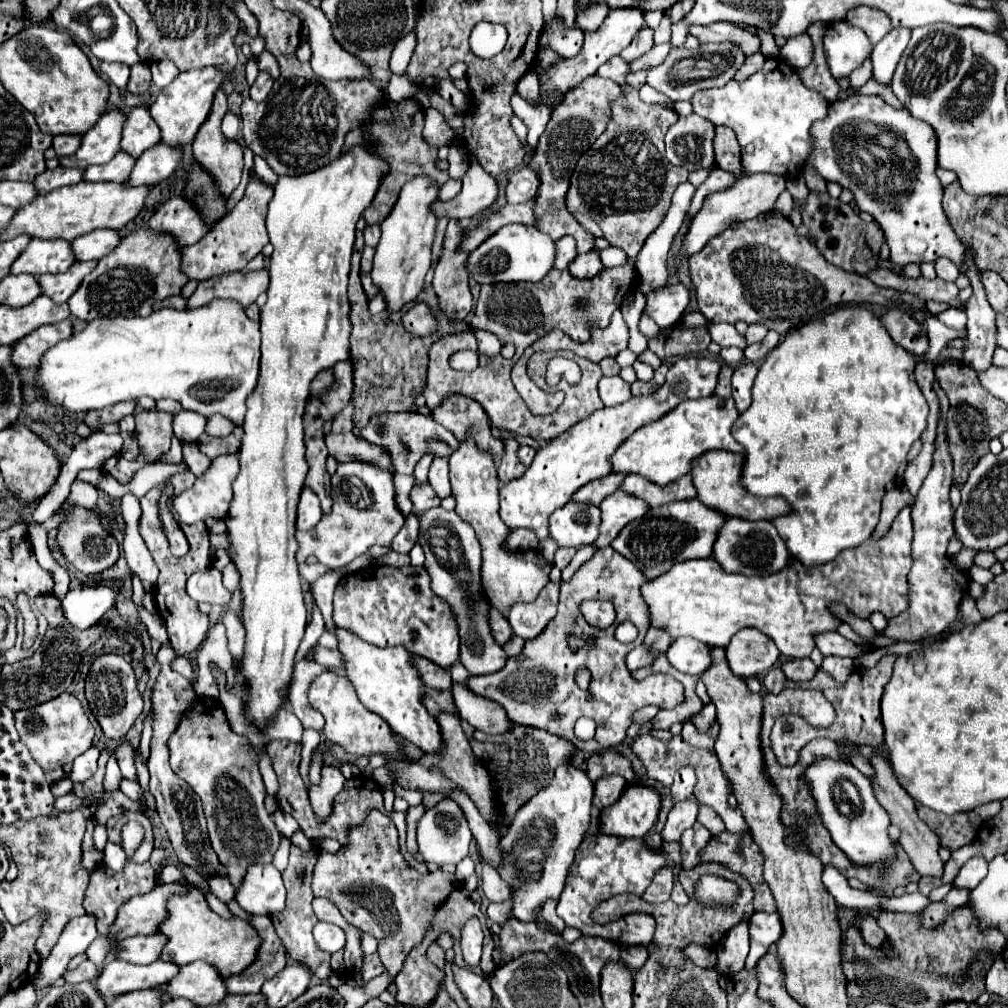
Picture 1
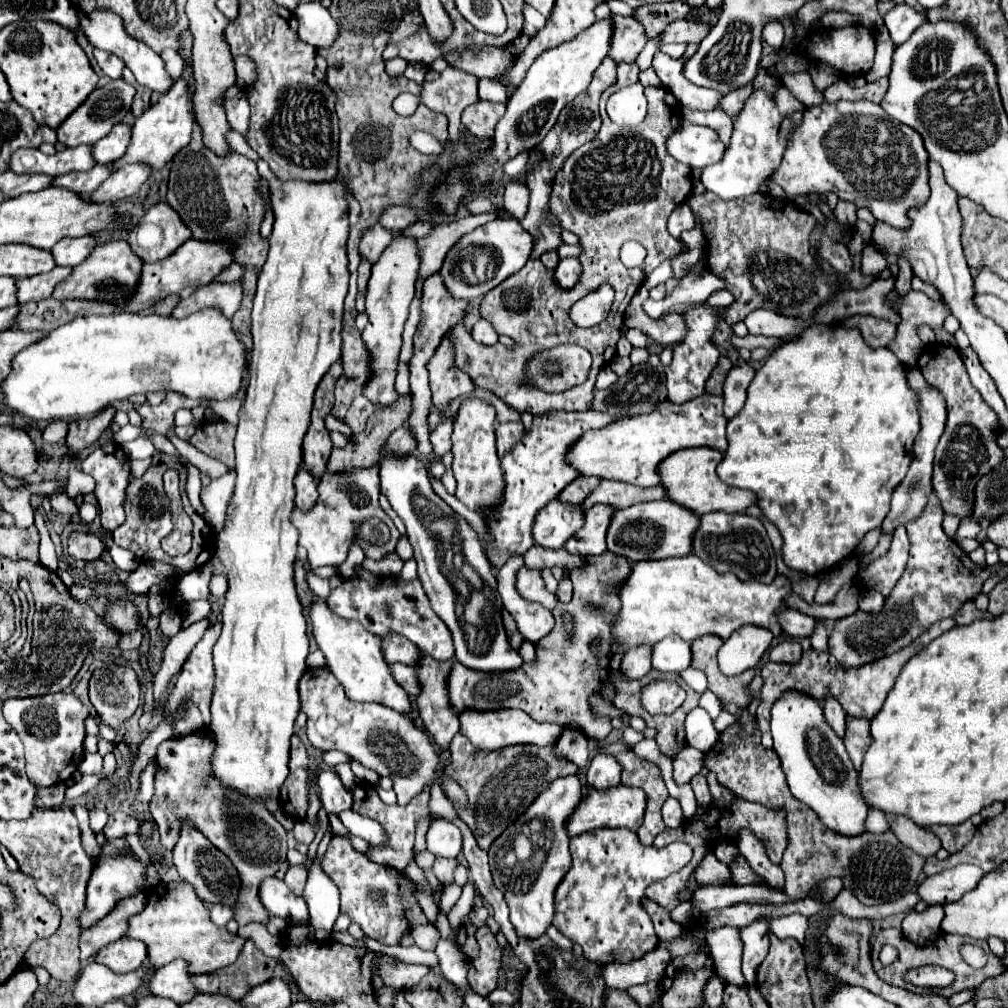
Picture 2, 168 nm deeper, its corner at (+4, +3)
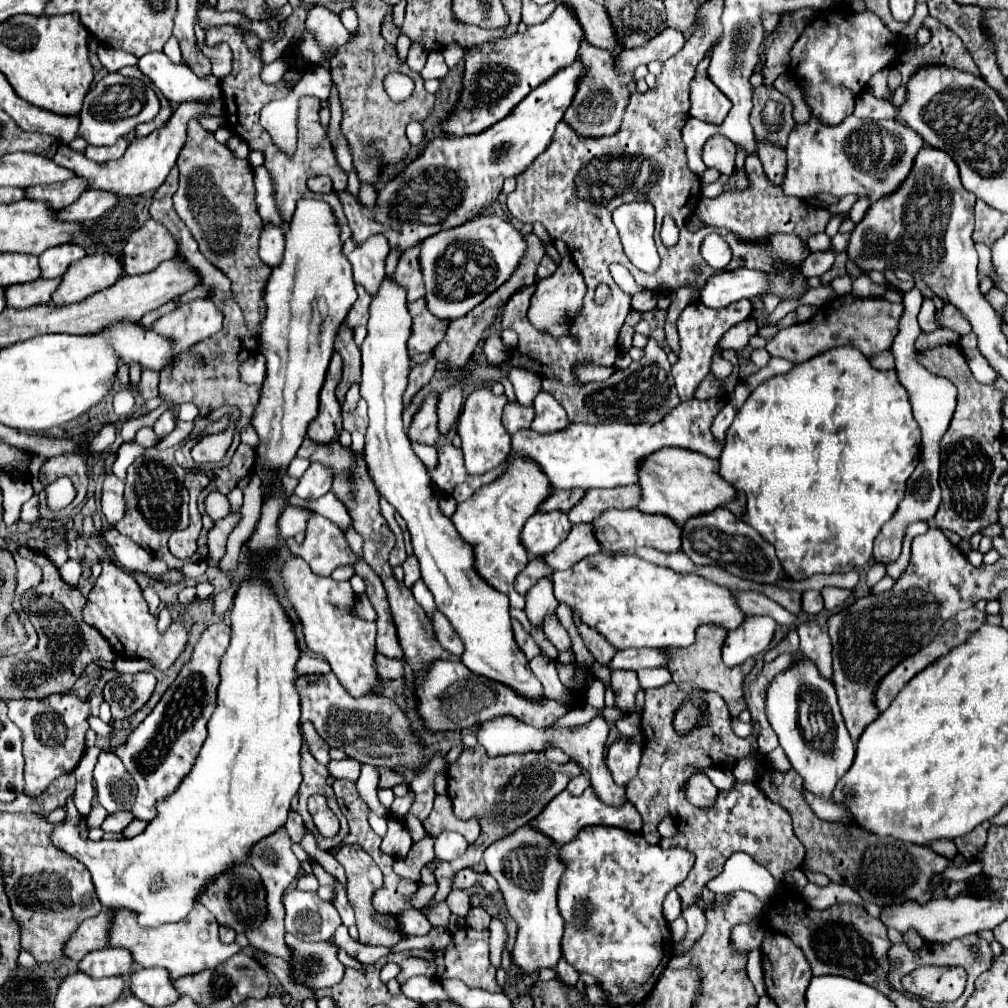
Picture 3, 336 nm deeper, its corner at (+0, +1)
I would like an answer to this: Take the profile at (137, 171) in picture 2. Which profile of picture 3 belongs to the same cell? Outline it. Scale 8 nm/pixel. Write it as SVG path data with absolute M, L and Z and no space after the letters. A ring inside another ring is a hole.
M87 190L79 196L77 202L63 208L59 212L59 218L69 222L87 222L111 210L117 204L117 200L119 200L117 194L109 194L103 190Z

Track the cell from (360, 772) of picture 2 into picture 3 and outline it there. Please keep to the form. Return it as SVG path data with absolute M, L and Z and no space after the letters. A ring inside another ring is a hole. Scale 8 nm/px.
M343 758L343 760L339 760L339 762L331 760L327 768L329 768L329 774L331 774L333 778L357 780L359 774L361 774L361 764L355 762L355 760L351 760L351 758Z

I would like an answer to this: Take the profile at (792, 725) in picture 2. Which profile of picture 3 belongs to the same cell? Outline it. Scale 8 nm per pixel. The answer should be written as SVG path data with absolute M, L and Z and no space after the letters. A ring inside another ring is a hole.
M801 658L803 662L799 662L797 666L781 672L779 676L775 676L775 680L769 684L767 688L767 718L775 730L775 734L779 736L779 744L785 750L791 766L795 772L799 772L799 776L803 778L803 790L831 802L833 798L833 790L839 782L839 778L849 770L849 766L853 764L853 756L855 756L855 746L847 734L847 728L843 724L841 712L839 712L839 704L837 704L837 694L831 682L823 680L813 664L813 660L809 658ZM803 692L815 692L821 696L821 700L831 708L833 714L833 722L835 722L835 744L831 748L831 752L823 754L821 750L813 750L801 734L799 728L799 716L797 716L797 708L801 702L801 694Z

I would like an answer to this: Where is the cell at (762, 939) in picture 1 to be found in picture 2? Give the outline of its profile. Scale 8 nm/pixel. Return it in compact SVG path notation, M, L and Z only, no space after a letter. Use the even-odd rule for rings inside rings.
M755 920L753 924L741 928L741 938L745 944L743 950L743 976L747 984L755 984L755 974L759 964L765 960L769 950L769 926L765 920Z

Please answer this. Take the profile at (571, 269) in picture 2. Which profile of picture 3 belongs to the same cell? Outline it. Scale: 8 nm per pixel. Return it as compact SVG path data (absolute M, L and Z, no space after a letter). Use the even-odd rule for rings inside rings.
M565 254L553 276L537 280L537 290L531 298L531 306L529 306L527 316L535 328L549 332L549 334L555 334L555 336L563 336L563 334L567 334L567 324L569 324L571 316L581 310L583 294L585 294L585 282L583 282L581 270L575 266L573 258L569 254Z

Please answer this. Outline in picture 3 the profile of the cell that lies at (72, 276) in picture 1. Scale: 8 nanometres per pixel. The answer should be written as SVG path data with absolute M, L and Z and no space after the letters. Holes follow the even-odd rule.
M39 278L19 286L7 286L7 306L13 308L29 308L35 304L49 304L51 294L59 286L61 278Z

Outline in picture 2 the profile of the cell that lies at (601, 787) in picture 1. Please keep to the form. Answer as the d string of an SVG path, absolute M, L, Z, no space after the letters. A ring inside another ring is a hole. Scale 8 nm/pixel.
M597 754L587 770L587 780L593 788L605 790L617 786L621 780L621 766L611 754Z

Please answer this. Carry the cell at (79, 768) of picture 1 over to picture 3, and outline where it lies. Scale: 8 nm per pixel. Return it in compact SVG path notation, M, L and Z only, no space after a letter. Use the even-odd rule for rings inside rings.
M101 752L95 766L95 790L99 804L109 812L131 810L137 794L135 780L113 752Z

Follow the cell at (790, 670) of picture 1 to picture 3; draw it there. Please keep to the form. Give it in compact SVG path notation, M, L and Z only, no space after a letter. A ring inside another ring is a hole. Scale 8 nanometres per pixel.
M791 630L775 648L771 648L767 654L765 654L765 660L775 660L779 654L797 654L799 652L799 636L797 636L797 630Z

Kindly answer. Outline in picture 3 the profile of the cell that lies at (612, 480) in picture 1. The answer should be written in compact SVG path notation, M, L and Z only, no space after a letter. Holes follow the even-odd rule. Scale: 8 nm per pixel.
M555 490L551 492L551 496L543 502L541 510L561 510L561 512L569 512L575 504L579 504L579 500L583 498L585 490Z

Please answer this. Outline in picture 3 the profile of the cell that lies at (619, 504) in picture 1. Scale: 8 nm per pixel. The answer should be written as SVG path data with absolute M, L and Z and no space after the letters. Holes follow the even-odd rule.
M579 524L571 528L567 540L563 540L553 552L545 554L543 558L553 570L567 570L575 562L599 552L599 540L595 534L591 534L591 524Z

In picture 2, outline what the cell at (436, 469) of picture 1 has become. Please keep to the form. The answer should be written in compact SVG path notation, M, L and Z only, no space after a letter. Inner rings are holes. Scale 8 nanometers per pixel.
M441 418L439 426L431 430L431 444L435 456L443 456L447 450L451 450L451 432L453 432L453 420Z

